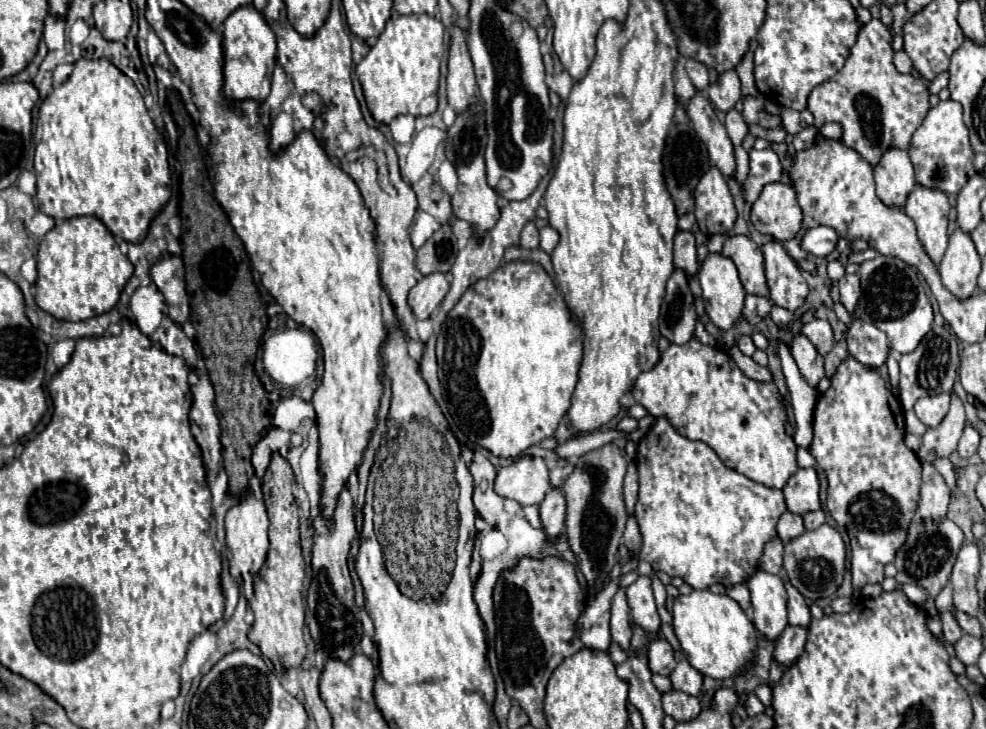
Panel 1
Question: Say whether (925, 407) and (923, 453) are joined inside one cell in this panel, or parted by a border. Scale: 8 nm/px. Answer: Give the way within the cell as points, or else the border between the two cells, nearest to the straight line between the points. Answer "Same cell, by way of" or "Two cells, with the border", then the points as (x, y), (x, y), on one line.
Two cells, with the border (929, 429), (938, 426), (948, 413), (951, 402), (949, 393)

